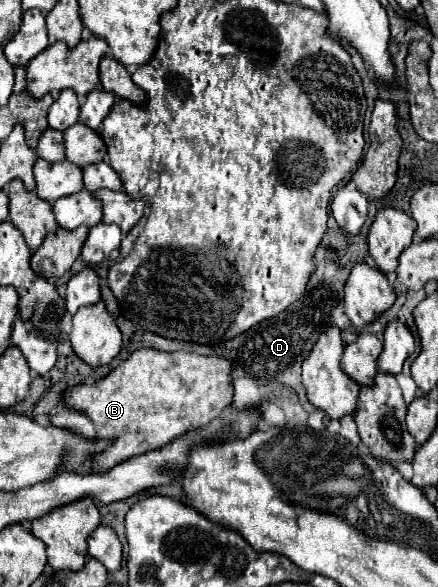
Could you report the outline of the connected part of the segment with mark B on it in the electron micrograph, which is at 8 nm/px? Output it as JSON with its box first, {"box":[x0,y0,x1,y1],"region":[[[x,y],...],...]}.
{"box":[52,348,234,472],"region":[[[140,348],[92,386],[78,384],[68,390],[64,404],[70,410],[58,410],[52,416],[52,424],[58,428],[70,428],[84,438],[96,436],[98,440],[114,440],[114,444],[102,454],[94,454],[92,466],[88,466],[90,472],[106,472],[118,462],[162,448],[184,432],[208,426],[214,418],[218,418],[224,408],[232,404],[234,388],[230,372],[232,362],[220,356]]]}

